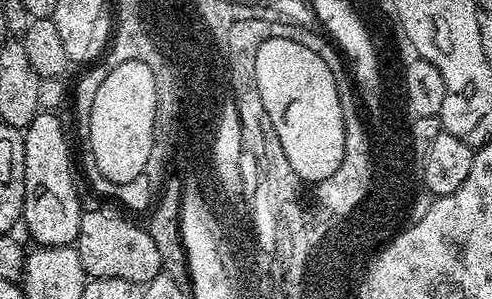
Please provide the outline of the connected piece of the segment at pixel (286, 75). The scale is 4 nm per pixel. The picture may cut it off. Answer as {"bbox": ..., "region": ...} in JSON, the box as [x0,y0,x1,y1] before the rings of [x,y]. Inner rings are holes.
{"bbox":[256,39,346,185],"region":[[[270,39],[257,49],[256,83],[260,91],[261,105],[264,106],[266,122],[273,125],[285,157],[299,181],[314,185],[327,171],[335,171],[335,163],[339,163],[339,151],[343,151],[346,143],[345,125],[342,123],[341,104],[338,101],[337,82],[329,65],[313,53],[305,45],[288,39]]]}

